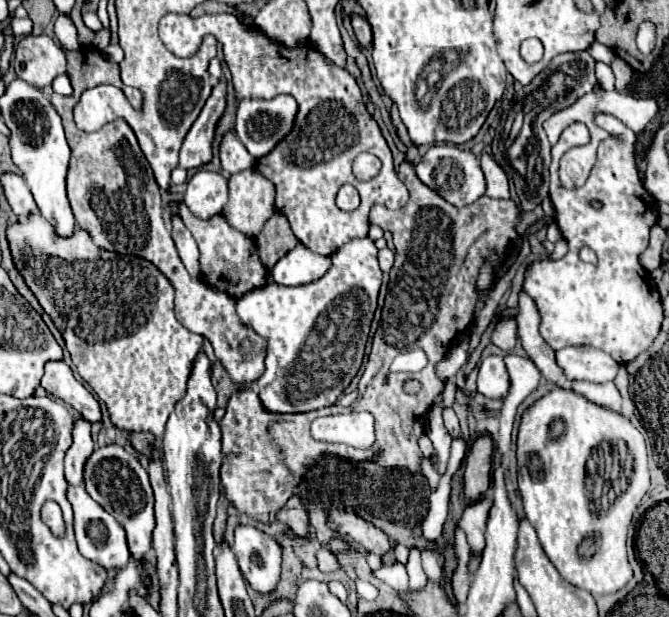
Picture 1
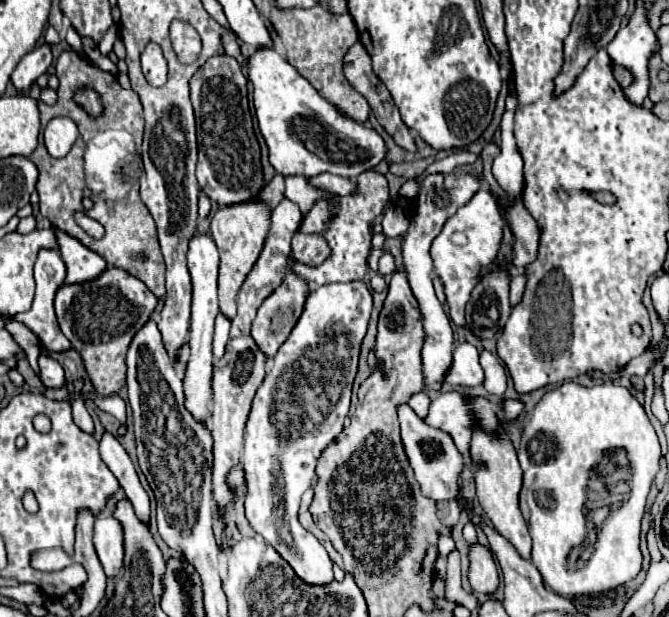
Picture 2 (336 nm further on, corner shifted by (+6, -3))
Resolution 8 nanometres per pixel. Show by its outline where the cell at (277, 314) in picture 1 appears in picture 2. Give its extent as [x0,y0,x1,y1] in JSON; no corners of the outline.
[242,280,372,586]

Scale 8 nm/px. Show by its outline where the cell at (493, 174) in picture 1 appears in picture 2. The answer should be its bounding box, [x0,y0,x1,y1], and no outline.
[432,186,502,326]

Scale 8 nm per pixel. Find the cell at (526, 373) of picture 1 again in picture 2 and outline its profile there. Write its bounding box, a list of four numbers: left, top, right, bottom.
[480,352,508,396]

